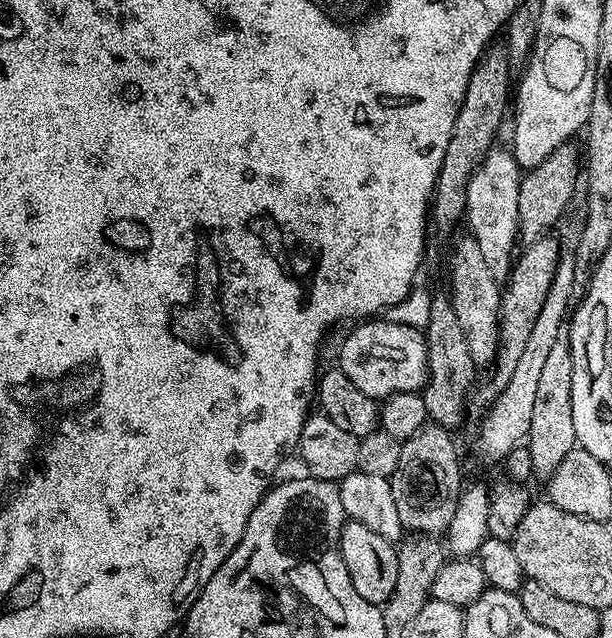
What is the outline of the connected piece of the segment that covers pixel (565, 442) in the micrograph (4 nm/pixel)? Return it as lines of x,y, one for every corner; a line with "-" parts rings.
566,340
553,343
553,351
545,358
541,380
537,383
537,399
533,399
533,417
527,431
525,444
532,456
532,467
536,474
550,475
552,471
575,448
575,428
573,427
573,359
571,347

